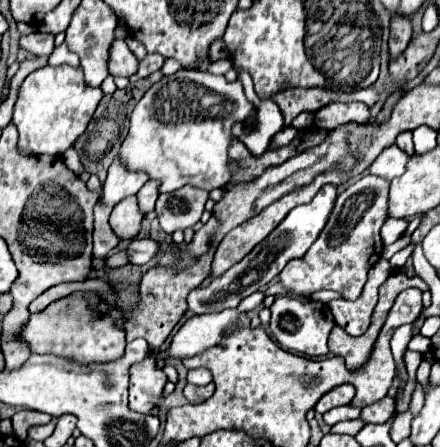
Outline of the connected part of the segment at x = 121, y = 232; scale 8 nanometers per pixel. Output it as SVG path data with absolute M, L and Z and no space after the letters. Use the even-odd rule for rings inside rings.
M129 197L129 199L119 201L113 207L109 225L119 239L133 239L141 229L141 219L143 219L143 215L137 207L137 199Z

